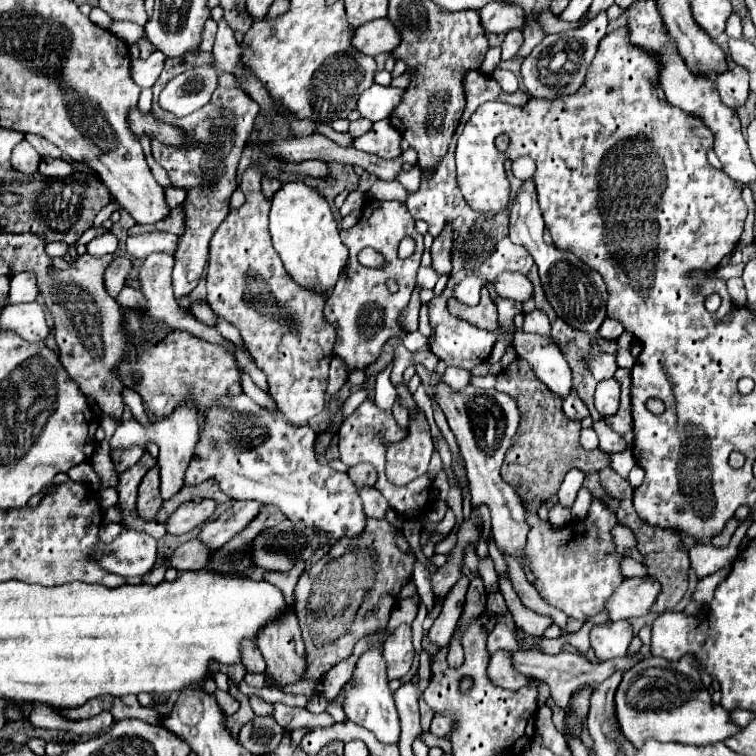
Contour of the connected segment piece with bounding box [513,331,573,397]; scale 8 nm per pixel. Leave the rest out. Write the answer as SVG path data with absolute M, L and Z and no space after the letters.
M517 331L513 339L513 347L519 359L525 359L533 373L559 397L565 397L571 391L571 369L557 345L557 341L549 335L525 333Z

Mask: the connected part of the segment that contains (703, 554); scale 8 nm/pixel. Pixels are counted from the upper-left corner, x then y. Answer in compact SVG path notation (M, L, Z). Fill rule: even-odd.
M743 523L739 527L739 533L735 533L733 541L729 547L713 547L711 543L695 543L691 549L689 549L689 557L691 557L691 567L697 571L699 579L701 577L707 577L719 569L729 569L731 567L731 561L737 557L739 553L739 543L743 541L745 533L747 533L747 527L751 523Z

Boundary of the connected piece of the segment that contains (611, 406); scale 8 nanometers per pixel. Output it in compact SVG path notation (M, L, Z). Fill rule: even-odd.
M615 379L603 381L597 385L595 391L595 409L603 415L615 415L619 409L619 383Z

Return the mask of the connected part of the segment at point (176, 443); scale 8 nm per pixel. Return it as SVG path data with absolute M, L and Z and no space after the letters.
M187 401L173 409L171 415L163 417L161 421L141 425L139 421L123 421L121 427L117 427L115 435L111 437L111 447L119 445L133 445L141 441L153 441L159 447L159 471L161 471L161 497L169 499L183 487L183 473L187 471L187 461L191 461L191 453L195 449L195 441L199 439L199 409L195 403Z

